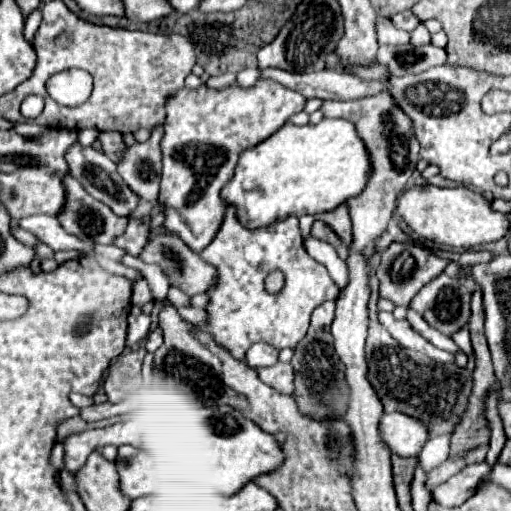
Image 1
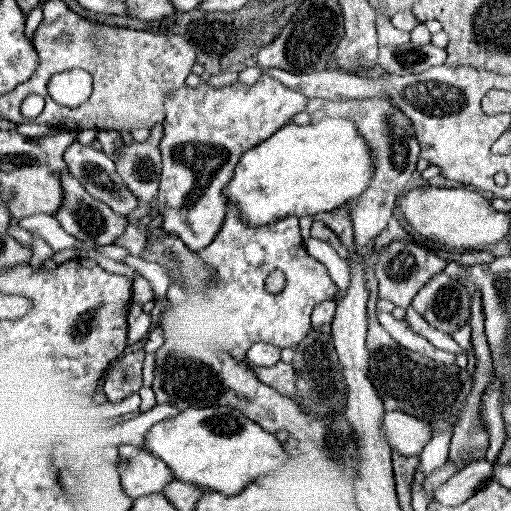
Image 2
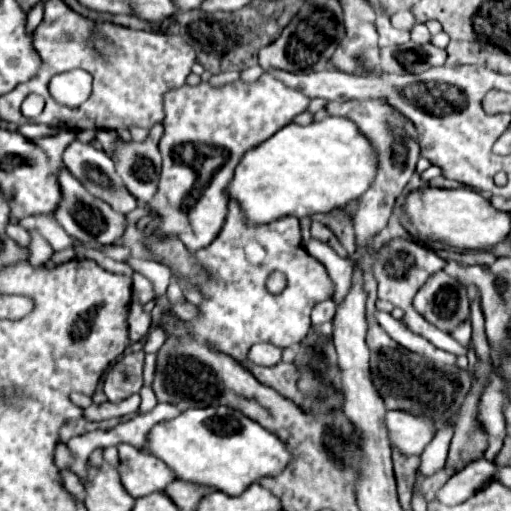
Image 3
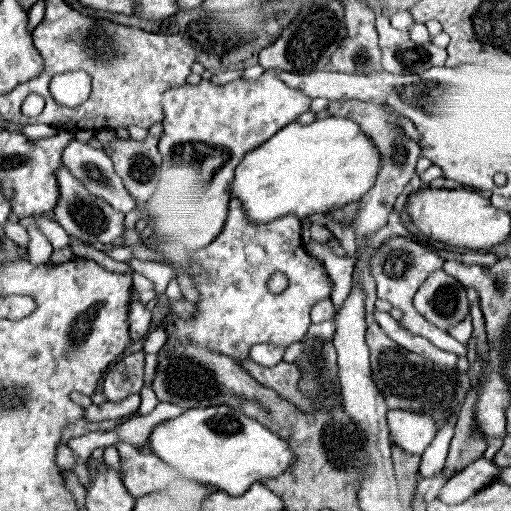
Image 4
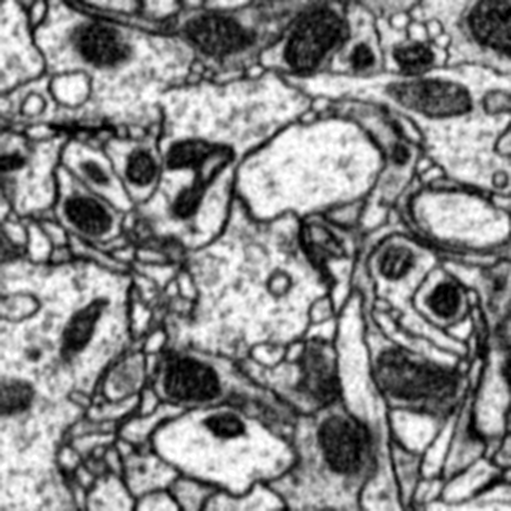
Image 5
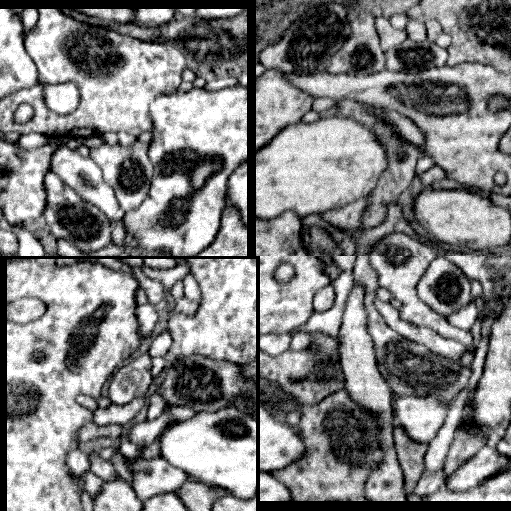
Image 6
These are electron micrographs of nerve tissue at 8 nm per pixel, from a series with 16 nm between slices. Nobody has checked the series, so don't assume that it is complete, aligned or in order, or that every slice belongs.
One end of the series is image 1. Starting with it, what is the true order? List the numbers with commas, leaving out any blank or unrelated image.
1, 2, 3, 4, 5, 6

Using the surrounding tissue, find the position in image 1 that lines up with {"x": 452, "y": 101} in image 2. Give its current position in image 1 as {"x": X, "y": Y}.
{"x": 452, "y": 101}

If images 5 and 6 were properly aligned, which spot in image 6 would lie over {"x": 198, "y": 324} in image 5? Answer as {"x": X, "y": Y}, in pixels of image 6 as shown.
{"x": 204, "y": 327}

